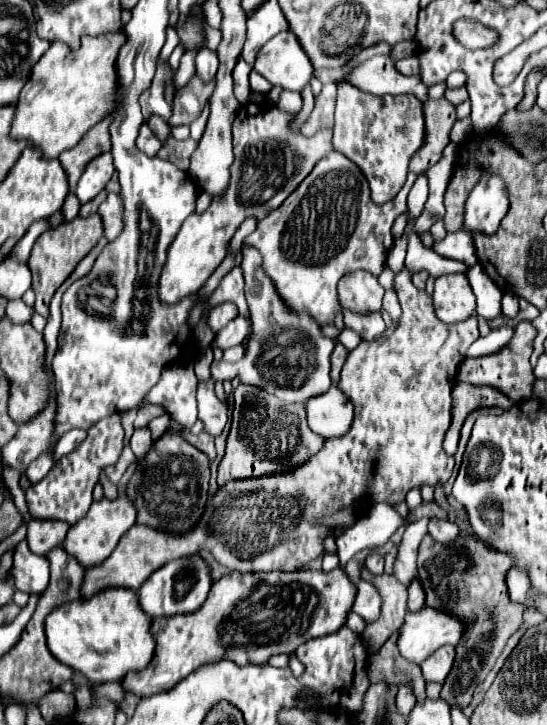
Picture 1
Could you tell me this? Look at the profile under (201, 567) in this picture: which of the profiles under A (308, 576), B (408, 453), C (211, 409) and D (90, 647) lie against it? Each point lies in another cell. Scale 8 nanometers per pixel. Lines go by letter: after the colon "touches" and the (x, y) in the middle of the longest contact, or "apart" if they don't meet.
A: touches (187, 613)
B: touches (164, 564)
C: apart
D: touches (142, 608)

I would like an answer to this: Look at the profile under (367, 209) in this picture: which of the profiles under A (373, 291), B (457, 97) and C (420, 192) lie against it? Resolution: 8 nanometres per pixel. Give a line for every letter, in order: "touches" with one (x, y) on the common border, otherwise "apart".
A: touches (343, 275)
B: apart
C: touches (408, 194)

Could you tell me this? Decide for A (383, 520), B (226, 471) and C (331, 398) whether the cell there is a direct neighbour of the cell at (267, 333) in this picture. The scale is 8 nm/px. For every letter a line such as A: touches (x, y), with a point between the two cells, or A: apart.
A: apart
B: touches (272, 394)
C: touches (318, 394)

